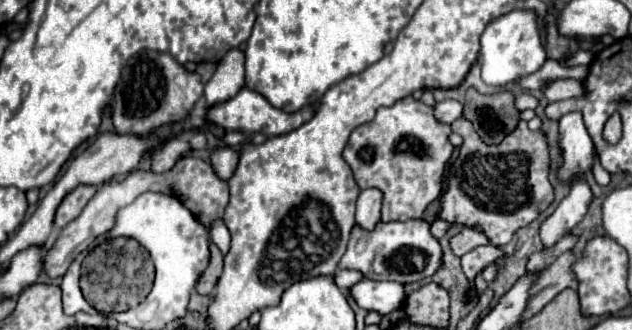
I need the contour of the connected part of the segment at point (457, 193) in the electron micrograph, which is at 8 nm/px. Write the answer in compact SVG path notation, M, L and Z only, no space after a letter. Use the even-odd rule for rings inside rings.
M466 119L454 121L452 131L464 137L464 145L448 169L448 189L442 195L440 219L468 227L478 225L490 243L506 245L520 227L532 223L554 201L554 187L548 179L548 141L542 131L530 131L526 121L518 123L518 131L502 147L484 145Z

